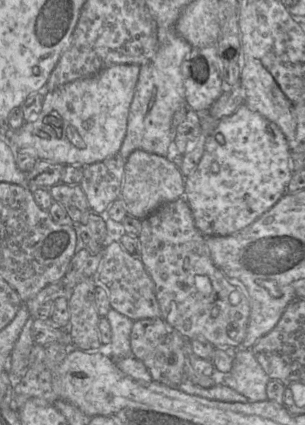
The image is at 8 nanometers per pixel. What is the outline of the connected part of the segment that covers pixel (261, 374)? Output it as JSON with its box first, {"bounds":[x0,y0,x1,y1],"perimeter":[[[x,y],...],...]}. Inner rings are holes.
{"bounds":[221,348,270,402],"perimeter":[[[239,348],[231,370],[221,376],[221,382],[247,397],[249,402],[267,400],[266,386],[270,378],[251,349]]]}

